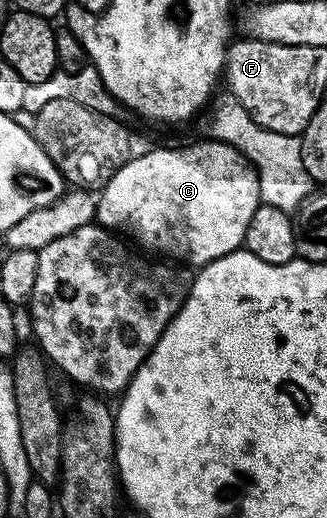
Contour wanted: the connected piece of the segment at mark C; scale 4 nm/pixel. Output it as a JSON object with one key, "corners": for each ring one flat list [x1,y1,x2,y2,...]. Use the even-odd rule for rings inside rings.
{"corners":[[212,138,205,142,190,143,187,147,158,147,143,155,135,154,101,188,96,199,97,222,107,229,118,229,121,223,127,223,131,233,148,250,159,251,162,254,159,256,174,261,185,261,194,269,239,250,246,238,248,221,252,221,252,213,262,203,258,172,232,144]]}

